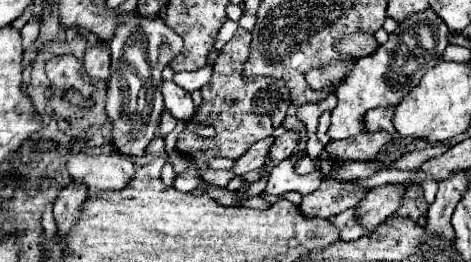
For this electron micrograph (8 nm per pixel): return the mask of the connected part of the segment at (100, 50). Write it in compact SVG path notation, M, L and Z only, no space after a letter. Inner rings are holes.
M93 43L87 45L85 59L83 59L83 71L97 81L107 81L109 79L109 53L107 45L103 43Z

